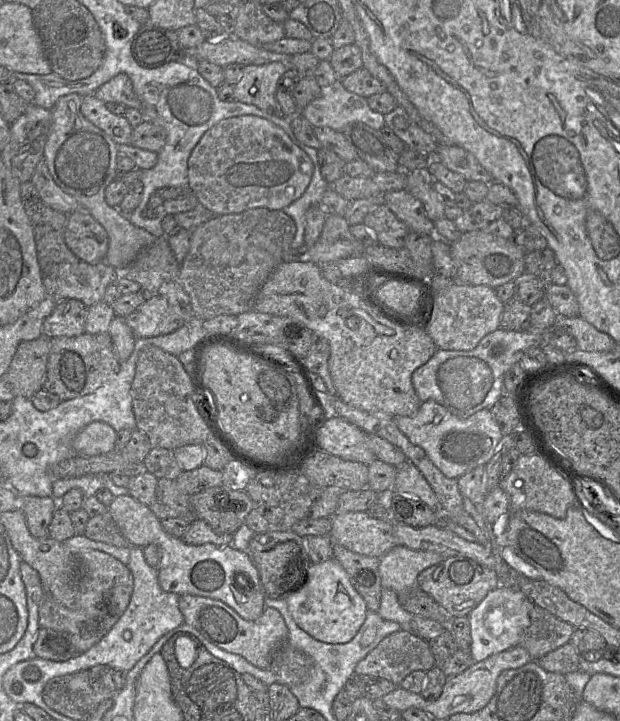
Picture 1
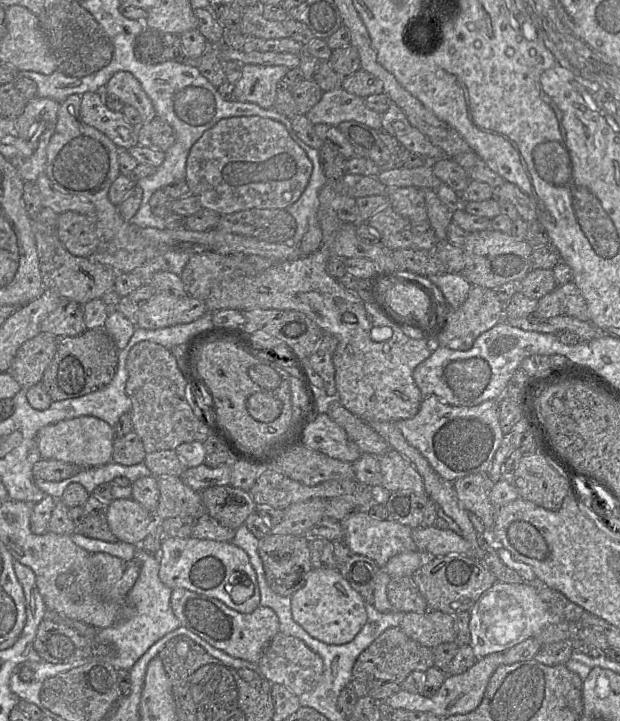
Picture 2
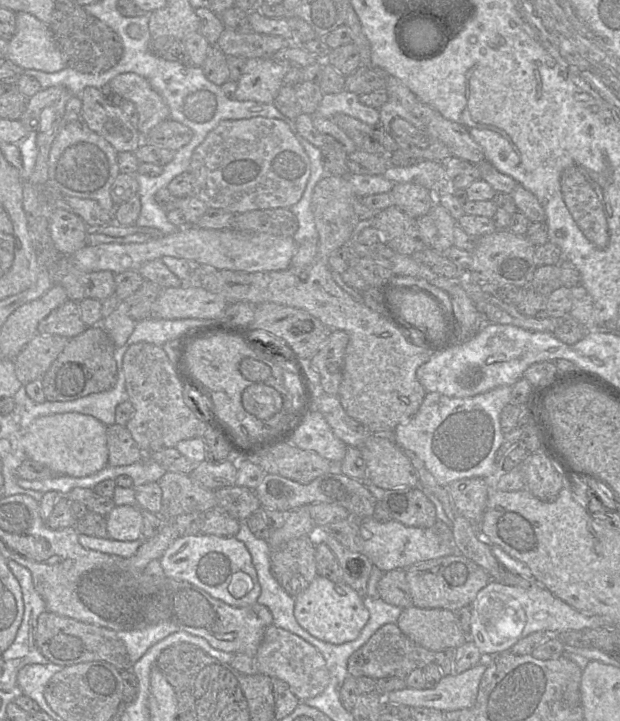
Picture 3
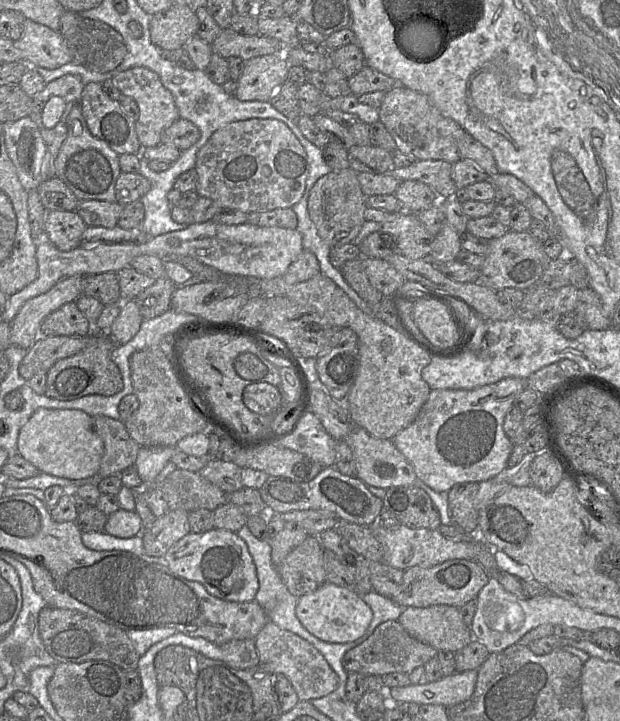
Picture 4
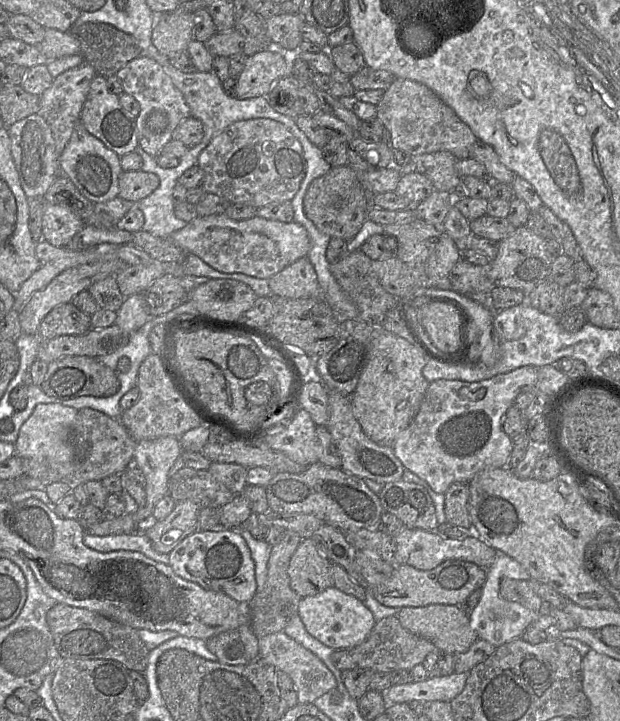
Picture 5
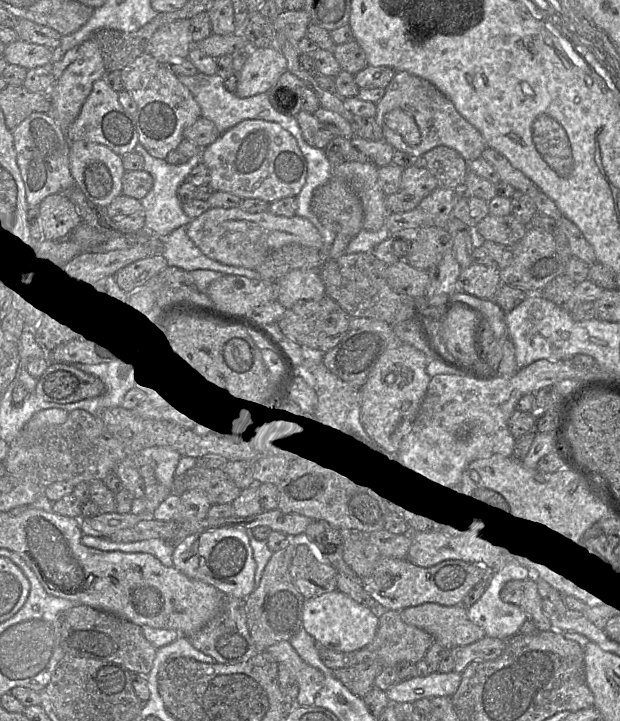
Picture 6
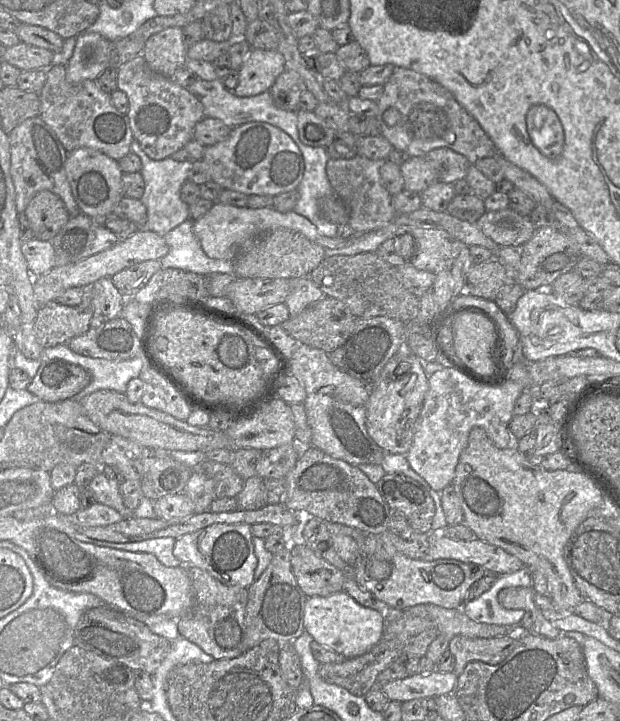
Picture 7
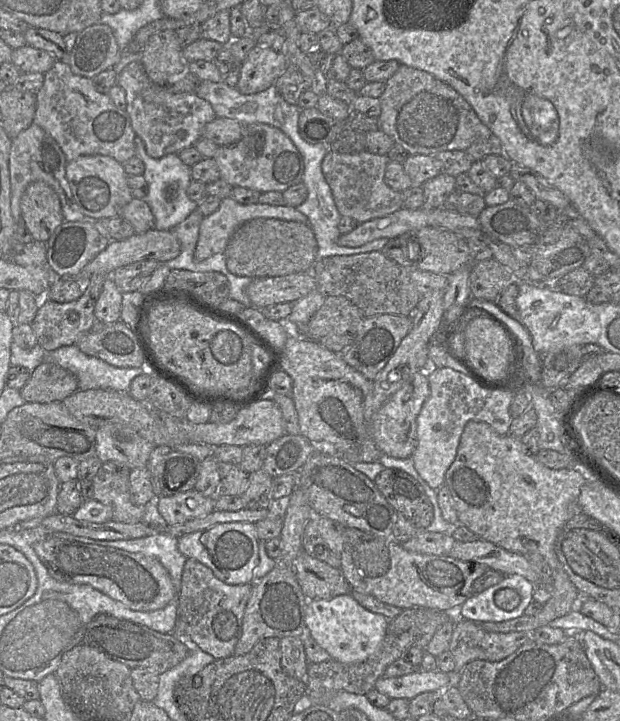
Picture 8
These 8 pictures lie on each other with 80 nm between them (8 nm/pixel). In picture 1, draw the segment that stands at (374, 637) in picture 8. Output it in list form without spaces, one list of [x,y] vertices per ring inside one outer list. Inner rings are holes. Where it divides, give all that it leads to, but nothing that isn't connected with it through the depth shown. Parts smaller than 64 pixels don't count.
[[[333,558],[310,565],[306,582],[286,601],[297,626],[315,640],[326,644],[350,642],[365,622],[368,611],[365,601],[353,588],[348,574]]]

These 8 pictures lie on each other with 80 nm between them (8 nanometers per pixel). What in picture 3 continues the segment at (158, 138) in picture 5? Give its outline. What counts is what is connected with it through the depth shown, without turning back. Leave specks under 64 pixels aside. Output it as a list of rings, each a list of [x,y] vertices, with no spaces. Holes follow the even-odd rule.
[[[121,73],[109,84],[123,97],[132,102],[138,111],[136,126],[141,136],[146,136],[159,123],[169,119],[170,111],[165,100],[148,80],[136,73]]]

